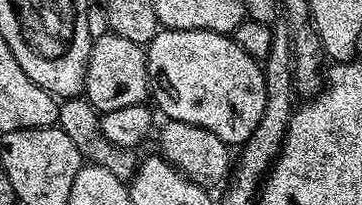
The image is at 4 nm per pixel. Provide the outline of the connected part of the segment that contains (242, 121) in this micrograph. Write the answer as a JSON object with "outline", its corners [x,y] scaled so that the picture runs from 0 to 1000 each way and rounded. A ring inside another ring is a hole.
{"outline":[[[439,141],[436,171],[403,210],[403,371],[409,459],[423,512],[459,551],[467,585],[497,585],[508,605],[541,605],[575,624],[608,663],[638,717],[666,717],[707,644],[718,566],[735,522],[735,346],[715,288],[685,273],[674,234],[646,210],[644,180],[572,146],[461,146]]]}

